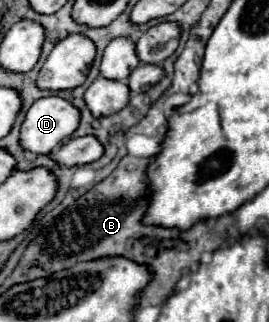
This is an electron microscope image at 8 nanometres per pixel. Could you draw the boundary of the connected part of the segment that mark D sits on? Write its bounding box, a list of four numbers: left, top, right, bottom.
[20,96,80,154]

